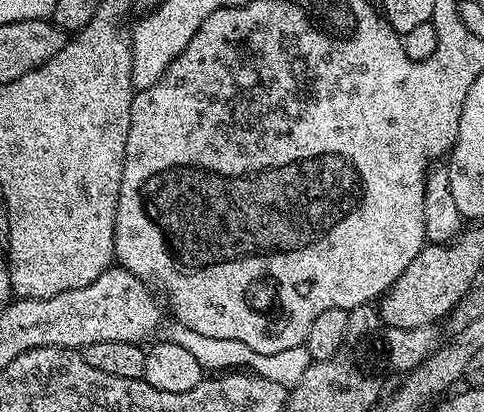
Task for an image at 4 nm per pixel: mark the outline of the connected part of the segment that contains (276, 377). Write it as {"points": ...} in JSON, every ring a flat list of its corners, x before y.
{"points":[[176,322,164,325,163,336,164,339,183,346,183,350,188,350,198,360,202,370,209,371,210,368,210,373,213,374,221,374,226,370,248,370,254,376,262,376,271,382,292,386,303,378,303,374,313,363,311,354,303,346,279,350,279,354,259,354,259,350,251,350,251,346,243,346,243,342,231,342,231,338,207,338,207,334,199,334]]}

